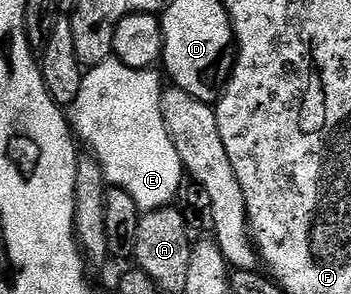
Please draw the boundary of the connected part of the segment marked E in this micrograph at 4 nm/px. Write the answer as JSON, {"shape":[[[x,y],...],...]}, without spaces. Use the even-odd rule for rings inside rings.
{"shape":[[[118,58],[104,60],[82,75],[79,98],[75,98],[71,106],[71,127],[76,139],[93,151],[90,152],[92,159],[101,167],[106,185],[121,188],[131,194],[142,213],[170,207],[178,199],[180,180],[187,176],[179,158],[179,150],[175,150],[175,142],[171,142],[167,122],[163,120],[163,83],[161,84],[162,77],[157,77],[155,72],[130,71]]]}

